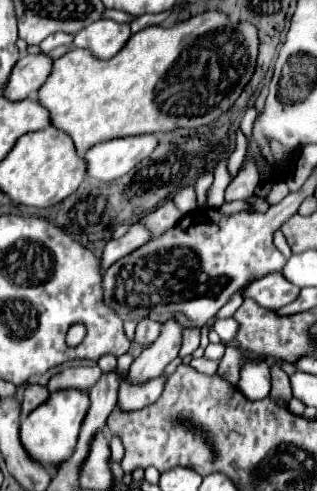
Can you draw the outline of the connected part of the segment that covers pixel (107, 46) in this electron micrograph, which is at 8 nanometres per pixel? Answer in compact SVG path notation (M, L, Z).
M104 19L76 33L74 45L88 49L96 59L110 59L126 45L130 35L132 33L128 23L116 23L112 19Z

